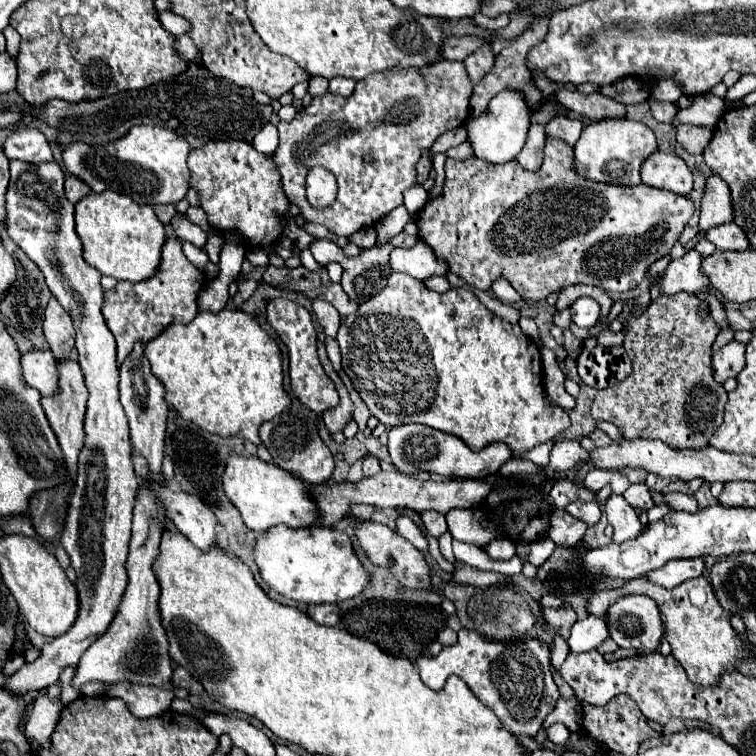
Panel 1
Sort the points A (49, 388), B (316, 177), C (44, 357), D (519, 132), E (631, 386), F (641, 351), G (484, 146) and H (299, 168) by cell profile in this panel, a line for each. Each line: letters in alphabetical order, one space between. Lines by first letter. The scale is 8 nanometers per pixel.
A C
B
D G
E F
H

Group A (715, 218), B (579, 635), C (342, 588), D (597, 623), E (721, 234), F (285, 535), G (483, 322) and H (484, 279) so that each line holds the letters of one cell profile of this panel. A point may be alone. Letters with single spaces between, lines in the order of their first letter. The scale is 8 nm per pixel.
A
B D
C F
E
G
H

